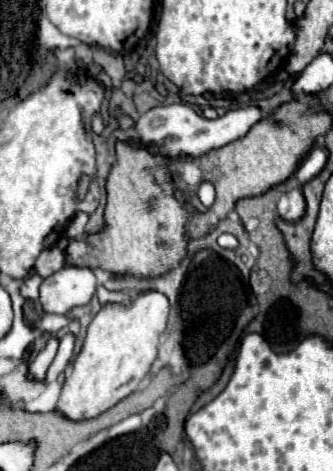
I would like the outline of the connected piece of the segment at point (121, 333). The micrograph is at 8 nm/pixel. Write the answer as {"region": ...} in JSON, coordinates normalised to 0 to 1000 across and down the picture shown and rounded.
{"region":[[[471,618],[405,631],[387,656],[357,643],[309,648],[261,699],[243,749],[219,766],[213,796],[189,813],[171,873],[213,894],[279,890],[393,839],[441,800],[471,758],[471,728],[477,711],[495,703],[502,665],[502,631]]]}

